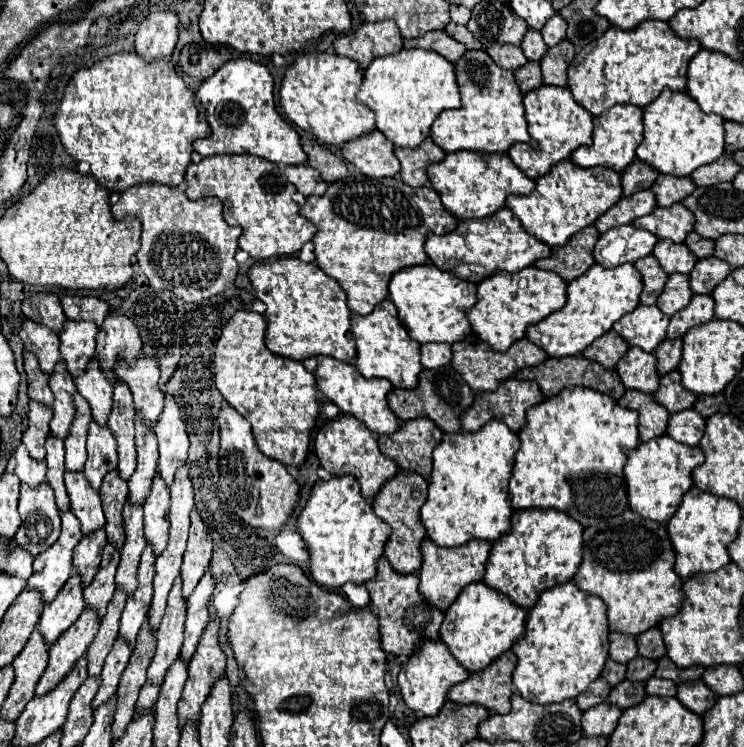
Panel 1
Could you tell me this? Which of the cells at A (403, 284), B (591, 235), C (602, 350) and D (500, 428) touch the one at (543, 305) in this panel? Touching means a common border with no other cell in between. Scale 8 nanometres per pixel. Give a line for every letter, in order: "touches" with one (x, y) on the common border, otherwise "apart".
A: touches (469, 309)
B: touches (551, 271)
C: apart
D: apart

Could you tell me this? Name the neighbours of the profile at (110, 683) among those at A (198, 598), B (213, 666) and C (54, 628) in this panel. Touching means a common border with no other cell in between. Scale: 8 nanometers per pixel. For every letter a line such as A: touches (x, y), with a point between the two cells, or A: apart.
A: apart
B: apart
C: apart

